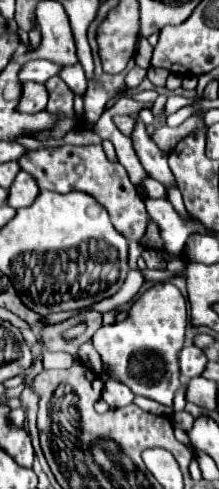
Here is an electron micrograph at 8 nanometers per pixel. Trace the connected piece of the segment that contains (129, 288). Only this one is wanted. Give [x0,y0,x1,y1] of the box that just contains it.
[92,270,146,312]

